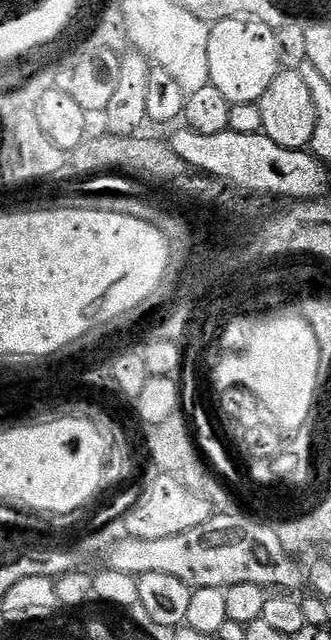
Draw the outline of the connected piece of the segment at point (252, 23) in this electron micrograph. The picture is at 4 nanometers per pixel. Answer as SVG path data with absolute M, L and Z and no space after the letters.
M232 16L218 20L209 30L207 42L207 66L209 82L221 91L229 104L251 102L256 104L263 98L267 86L282 71L277 45L277 32L263 22L252 18Z

